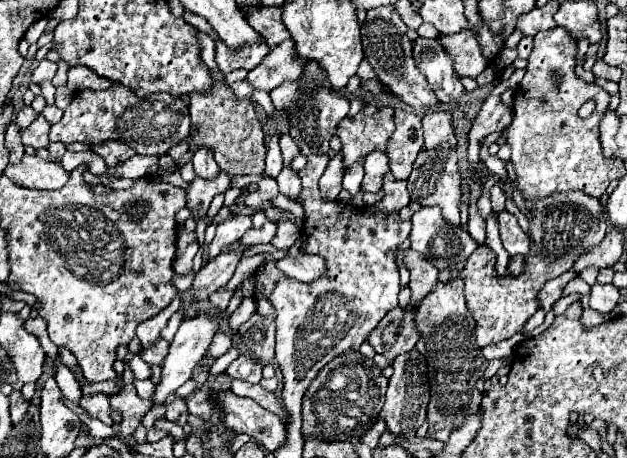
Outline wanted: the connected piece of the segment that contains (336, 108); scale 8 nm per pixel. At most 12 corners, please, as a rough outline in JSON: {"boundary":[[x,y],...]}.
{"boundary":[[308,61],[296,81],[270,91],[290,111],[290,137],[304,155],[328,153],[348,95]]}

